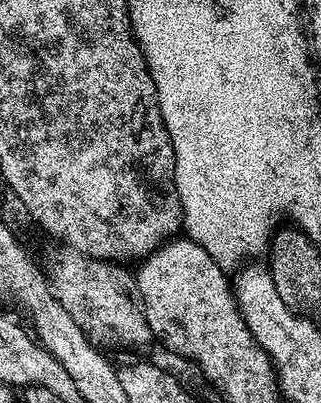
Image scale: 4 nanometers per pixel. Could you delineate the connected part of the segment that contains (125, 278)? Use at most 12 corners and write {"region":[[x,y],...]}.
{"region":[[110,261],[52,262],[52,295],[104,349],[154,336],[135,276]]}

